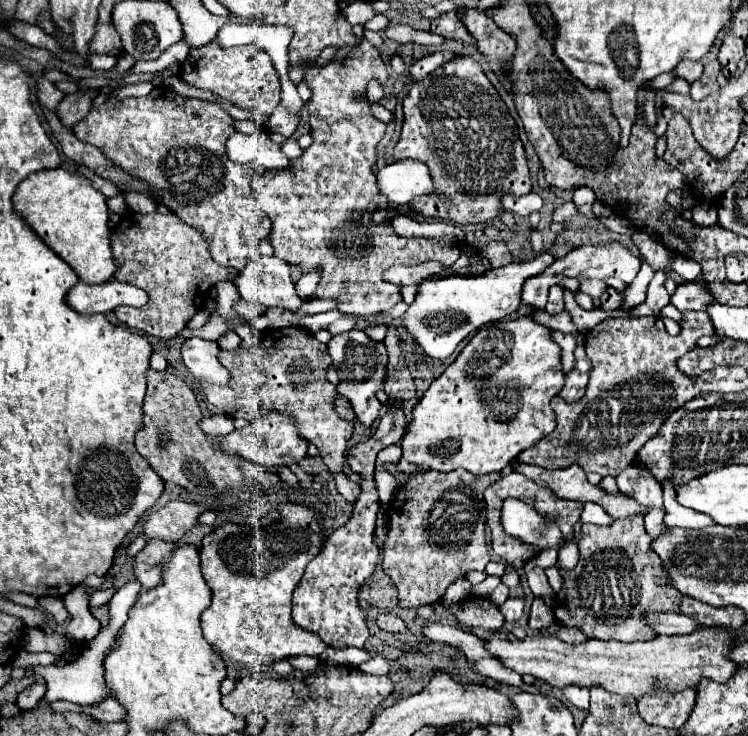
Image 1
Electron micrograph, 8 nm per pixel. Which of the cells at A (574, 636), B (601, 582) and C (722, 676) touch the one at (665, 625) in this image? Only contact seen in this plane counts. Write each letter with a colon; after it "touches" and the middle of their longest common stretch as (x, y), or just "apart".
A: apart
B: touches (655, 612)
C: touches (679, 634)

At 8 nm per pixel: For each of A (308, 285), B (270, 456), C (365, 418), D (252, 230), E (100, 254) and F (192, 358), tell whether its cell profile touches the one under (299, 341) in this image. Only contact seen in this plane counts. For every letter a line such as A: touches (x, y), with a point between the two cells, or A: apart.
A: apart
B: touches (290, 419)
C: touches (328, 353)
D: apart
E: apart
F: touches (225, 368)

